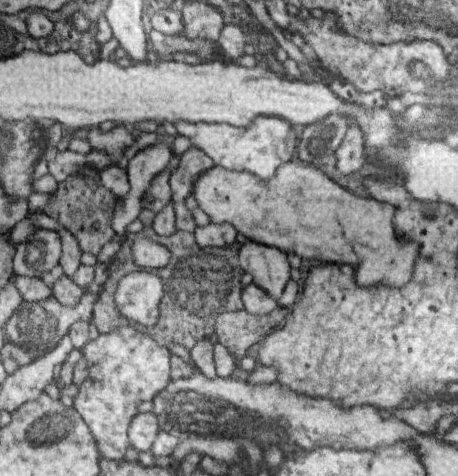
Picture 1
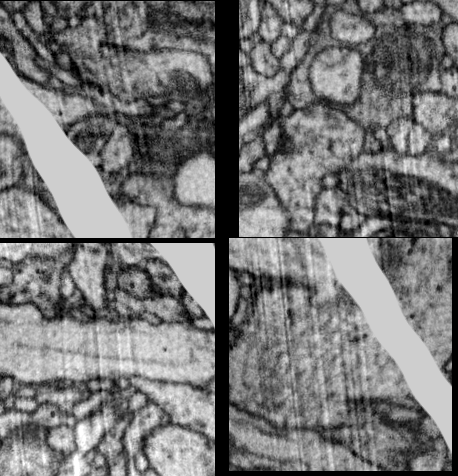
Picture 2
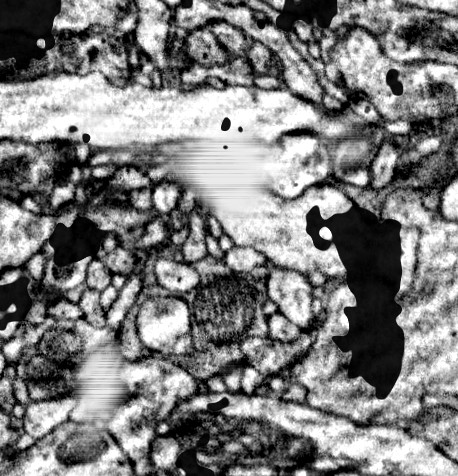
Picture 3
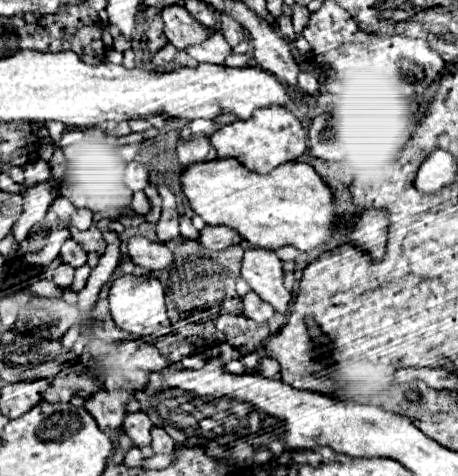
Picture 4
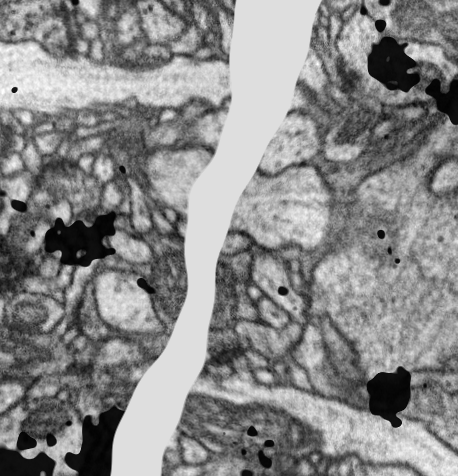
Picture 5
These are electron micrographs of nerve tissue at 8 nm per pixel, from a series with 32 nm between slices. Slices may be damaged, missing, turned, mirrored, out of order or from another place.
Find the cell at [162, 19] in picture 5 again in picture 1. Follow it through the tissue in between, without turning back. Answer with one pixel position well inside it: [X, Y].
[169, 22]

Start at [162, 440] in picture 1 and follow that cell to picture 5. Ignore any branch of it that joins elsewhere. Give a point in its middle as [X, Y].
[193, 451]

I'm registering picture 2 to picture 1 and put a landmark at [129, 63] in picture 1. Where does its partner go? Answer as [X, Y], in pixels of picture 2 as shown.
[90, 319]

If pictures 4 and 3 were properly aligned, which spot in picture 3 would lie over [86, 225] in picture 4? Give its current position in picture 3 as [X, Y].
[113, 247]

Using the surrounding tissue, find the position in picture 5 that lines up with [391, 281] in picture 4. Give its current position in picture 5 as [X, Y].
[401, 284]

